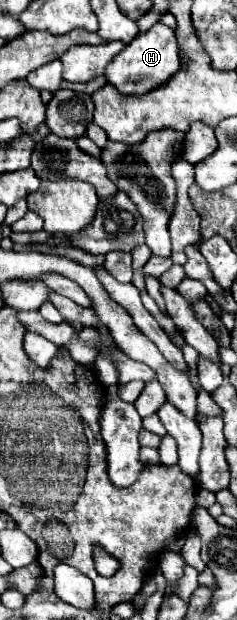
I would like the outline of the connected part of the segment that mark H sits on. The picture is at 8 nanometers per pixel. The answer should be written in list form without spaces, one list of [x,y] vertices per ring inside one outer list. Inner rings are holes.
[[[156,23],[146,33],[138,33],[138,37],[110,61],[110,67],[106,67],[106,77],[110,85],[126,95],[144,95],[170,81],[170,77],[174,77],[178,69],[180,57],[176,35],[170,27]]]

